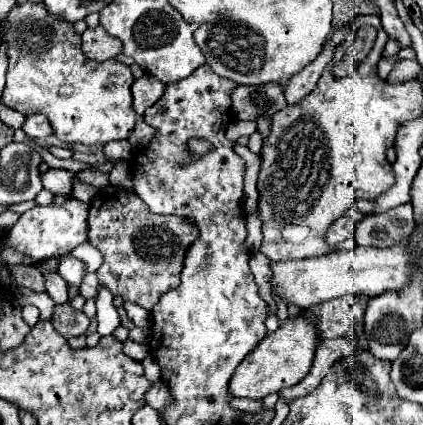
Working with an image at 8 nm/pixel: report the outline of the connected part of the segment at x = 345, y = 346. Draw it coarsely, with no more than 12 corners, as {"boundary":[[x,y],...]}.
{"boundary":[[347,337],[323,339],[303,381],[279,391],[285,403],[309,395],[333,363],[353,355]]}

